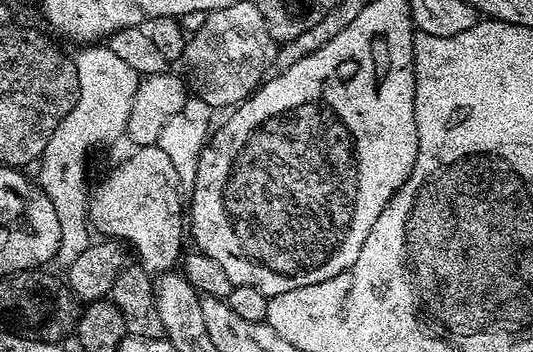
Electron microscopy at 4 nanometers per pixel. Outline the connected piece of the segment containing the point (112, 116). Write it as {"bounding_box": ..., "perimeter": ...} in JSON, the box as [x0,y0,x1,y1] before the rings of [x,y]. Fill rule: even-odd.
{"bounding_box":[21,45,141,269],"perimeter":[[[83,45],[74,52],[79,96],[77,105],[69,109],[69,113],[53,129],[53,137],[49,137],[49,145],[45,145],[42,159],[29,161],[21,168],[23,174],[30,179],[37,179],[39,188],[53,201],[53,209],[57,209],[57,221],[61,224],[61,241],[55,254],[54,262],[66,269],[85,253],[85,249],[93,242],[93,231],[89,226],[89,186],[87,175],[83,171],[67,171],[67,163],[75,163],[82,155],[95,151],[98,147],[107,147],[110,143],[121,140],[127,133],[129,109],[133,109],[133,93],[137,93],[137,85],[141,76],[129,69],[117,53],[113,53],[107,45]]]}

